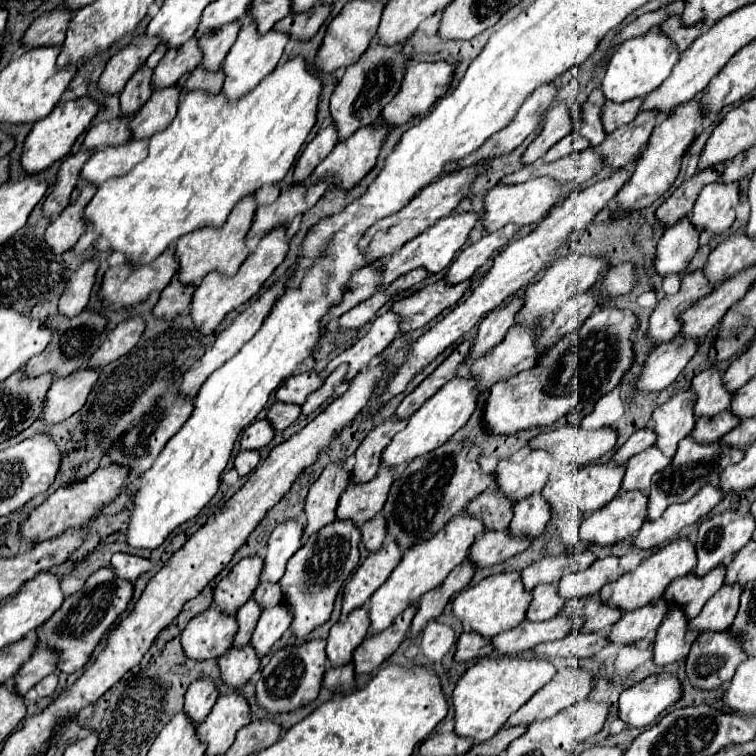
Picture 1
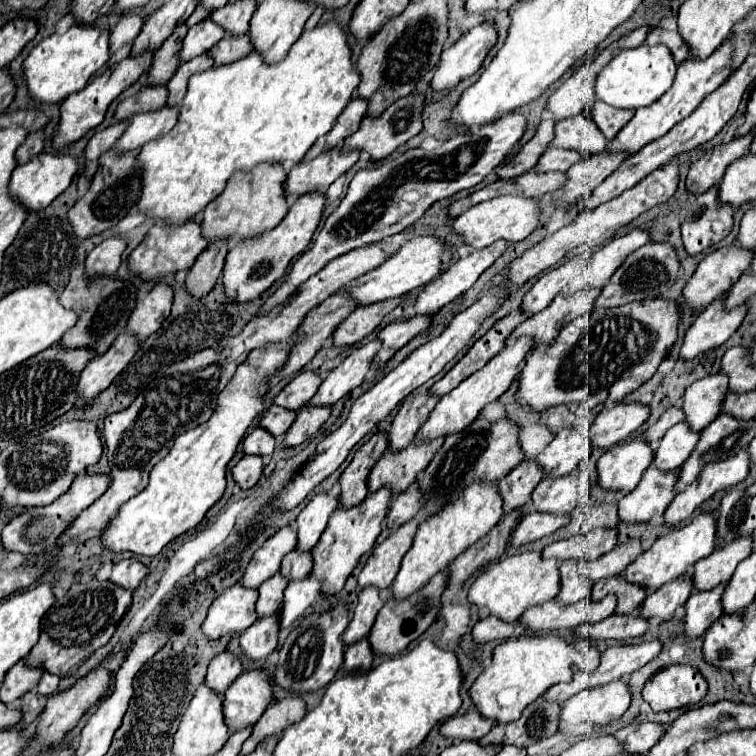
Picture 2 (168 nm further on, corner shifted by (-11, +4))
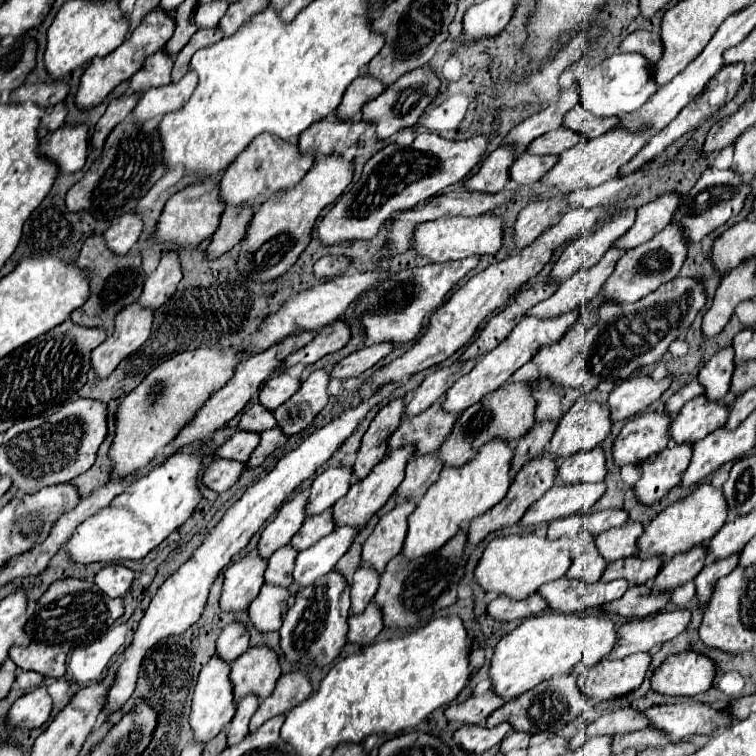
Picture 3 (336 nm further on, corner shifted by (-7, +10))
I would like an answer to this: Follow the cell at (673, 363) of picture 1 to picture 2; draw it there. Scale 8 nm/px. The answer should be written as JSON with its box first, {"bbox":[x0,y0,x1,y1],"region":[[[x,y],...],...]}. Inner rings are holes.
{"bbox":[679,299,747,359],"region":[[[715,299],[705,311],[699,313],[699,317],[687,329],[679,357],[693,359],[699,353],[705,353],[709,349],[723,345],[741,325],[745,311],[747,311],[745,305],[725,311],[723,299]]]}

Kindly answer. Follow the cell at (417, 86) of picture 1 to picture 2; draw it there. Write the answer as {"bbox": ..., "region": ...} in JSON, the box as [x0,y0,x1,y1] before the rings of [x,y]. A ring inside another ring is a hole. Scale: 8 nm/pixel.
{"bbox":[429,23,495,89],"region":[[[483,23],[467,31],[455,45],[443,49],[433,79],[429,81],[431,89],[453,89],[465,77],[477,73],[487,51],[495,45],[495,39],[495,27],[491,23]]]}

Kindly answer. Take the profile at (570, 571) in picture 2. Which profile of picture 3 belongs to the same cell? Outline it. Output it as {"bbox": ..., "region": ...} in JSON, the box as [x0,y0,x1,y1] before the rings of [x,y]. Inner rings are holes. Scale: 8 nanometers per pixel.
{"bbox":[567,531,607,583],"region":[[[581,531],[573,543],[571,567],[567,571],[567,577],[595,583],[601,579],[605,567],[607,567],[607,561],[603,561],[603,557],[599,557],[599,553],[595,549],[595,537],[587,531]]]}

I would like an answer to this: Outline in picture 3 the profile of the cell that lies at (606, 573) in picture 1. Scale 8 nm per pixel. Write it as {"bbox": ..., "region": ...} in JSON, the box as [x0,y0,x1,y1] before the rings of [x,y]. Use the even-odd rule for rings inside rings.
{"bbox":[597,521,643,563],"region":[[[627,521],[621,527],[607,529],[597,535],[597,549],[605,557],[605,561],[613,563],[623,557],[635,555],[637,539],[643,533],[643,525],[637,521]]]}

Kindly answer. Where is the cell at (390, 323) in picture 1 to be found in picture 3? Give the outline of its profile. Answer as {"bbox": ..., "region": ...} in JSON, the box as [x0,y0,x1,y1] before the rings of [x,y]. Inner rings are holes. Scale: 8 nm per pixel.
{"bbox":[273,369,329,435],"region":[[[329,369],[313,371],[299,387],[299,391],[279,409],[273,411],[277,419],[277,427],[285,435],[295,435],[303,431],[313,417],[327,405],[327,385],[329,385]]]}

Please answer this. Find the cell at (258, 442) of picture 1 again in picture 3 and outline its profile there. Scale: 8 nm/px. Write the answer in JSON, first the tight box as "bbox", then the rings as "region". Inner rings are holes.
{"bbox":[215,431,259,463],"region":[[[237,431],[229,441],[225,441],[217,451],[215,457],[223,459],[233,459],[245,463],[251,455],[251,451],[257,447],[259,435],[257,433],[247,433],[247,431]]]}

